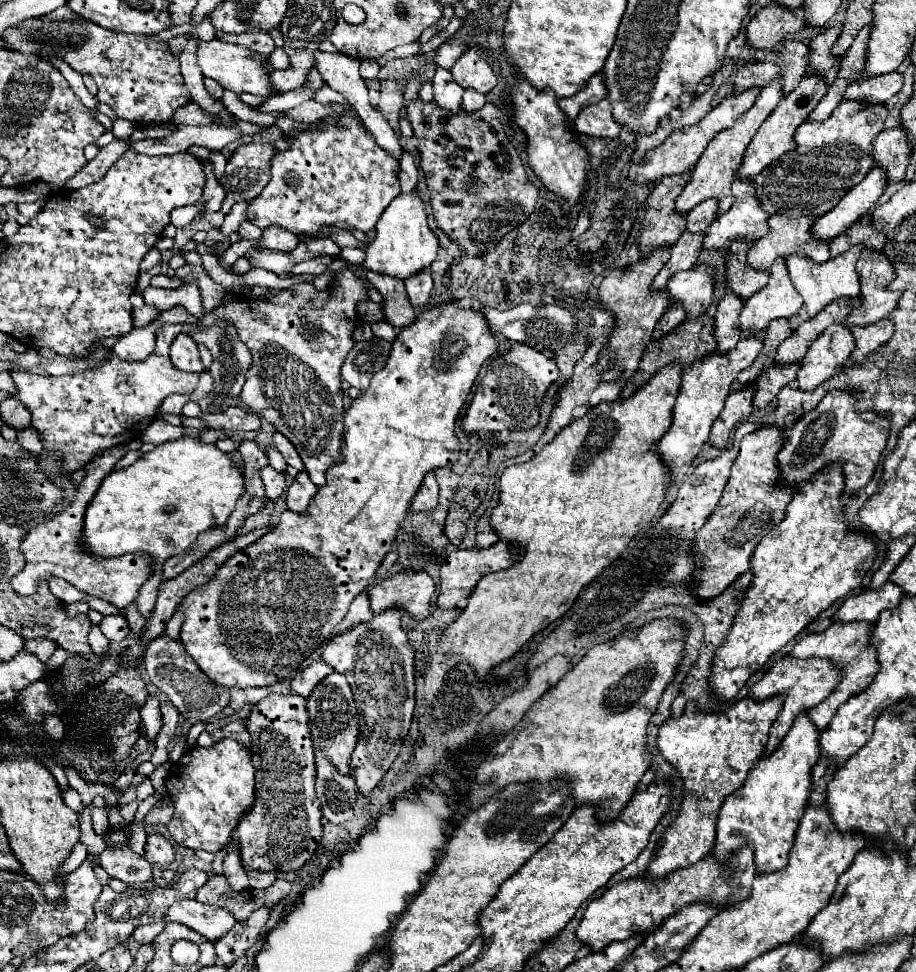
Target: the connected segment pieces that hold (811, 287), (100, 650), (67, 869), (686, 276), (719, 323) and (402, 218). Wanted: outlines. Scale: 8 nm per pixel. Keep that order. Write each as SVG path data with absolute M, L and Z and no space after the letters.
M862 244L852 246L848 252L830 258L824 264L812 264L812 260L804 260L804 256L788 256L786 258L786 268L790 274L790 280L796 288L796 292L804 298L804 308L808 318L814 318L818 312L822 312L830 302L840 300L840 298L856 298L860 294L860 282L858 282L858 274L854 270L856 260L862 252Z
M92 624L88 638L90 638L90 646L92 646L92 652L94 652L94 654L104 656L104 654L108 652L108 638L100 632L98 624Z
M78 842L78 844L72 848L72 852L70 852L70 856L66 858L66 862L60 866L60 874L70 874L70 872L74 872L74 870L86 860L86 856L88 856L86 846Z
M696 266L684 272L676 272L664 290L668 292L672 304L684 306L686 316L698 318L712 302L712 286L714 270L708 266Z
M726 292L726 296L718 304L718 310L714 316L714 336L718 342L720 354L734 350L740 340L740 328L736 328L736 320L742 310L742 304L744 302L732 292Z
M418 190L410 194L398 194L390 206L382 212L376 224L376 238L366 246L364 266L388 276L398 276L406 280L416 274L416 270L426 268L434 262L438 252L438 236L428 226L428 214L424 210L424 200Z

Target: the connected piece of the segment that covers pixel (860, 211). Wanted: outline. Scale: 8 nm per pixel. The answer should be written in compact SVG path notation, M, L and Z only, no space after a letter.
M874 166L868 176L864 178L864 184L858 184L828 216L820 216L820 220L814 220L812 224L812 240L832 240L840 236L844 230L848 230L852 224L856 224L868 210L878 202L886 188L884 170Z

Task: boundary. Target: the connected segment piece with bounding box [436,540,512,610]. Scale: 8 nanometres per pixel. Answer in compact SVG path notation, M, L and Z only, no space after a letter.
M502 540L496 542L494 546L486 548L486 550L456 550L450 552L444 560L442 560L442 568L440 568L440 594L436 600L436 606L442 610L450 610L460 606L470 592L474 590L476 582L488 574L488 572L498 572L504 570L512 564L512 554L510 554L510 544L504 544Z

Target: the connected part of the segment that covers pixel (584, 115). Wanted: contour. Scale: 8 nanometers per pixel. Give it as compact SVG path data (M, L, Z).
M604 98L598 104L592 104L580 112L580 116L574 120L574 126L580 134L586 136L604 136L604 138L618 138L620 124L612 116L612 106Z

